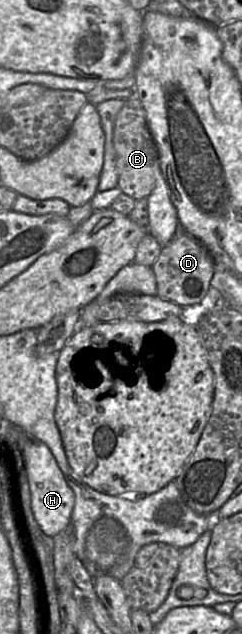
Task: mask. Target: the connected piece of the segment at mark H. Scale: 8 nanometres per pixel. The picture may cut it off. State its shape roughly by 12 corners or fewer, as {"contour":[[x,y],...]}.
{"contour":[[27,434],[21,454],[34,517],[56,537],[75,494],[51,450]]}

